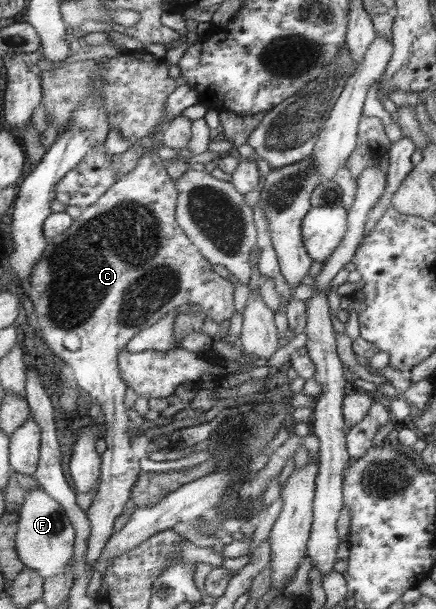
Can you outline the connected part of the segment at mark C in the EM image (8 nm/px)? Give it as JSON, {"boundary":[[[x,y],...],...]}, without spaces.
{"boundary":[[[146,149],[131,173],[119,178],[95,204],[85,207],[78,220],[65,233],[48,239],[45,253],[32,271],[27,289],[27,296],[35,305],[45,341],[55,355],[73,369],[77,383],[90,398],[101,405],[103,411],[100,420],[103,423],[102,439],[105,440],[107,449],[101,455],[97,495],[86,511],[91,534],[84,558],[91,569],[96,566],[107,540],[114,534],[115,521],[125,511],[131,491],[142,471],[140,460],[135,457],[129,442],[133,438],[132,419],[123,402],[128,385],[120,376],[118,353],[136,333],[155,324],[166,313],[183,303],[197,303],[206,317],[211,317],[219,324],[227,322],[234,314],[233,283],[213,271],[211,263],[201,256],[199,249],[193,245],[176,220],[176,181],[167,174],[164,161],[155,152]]]}

